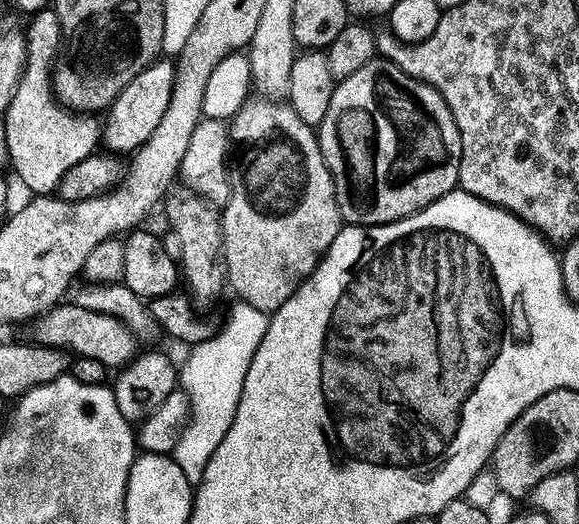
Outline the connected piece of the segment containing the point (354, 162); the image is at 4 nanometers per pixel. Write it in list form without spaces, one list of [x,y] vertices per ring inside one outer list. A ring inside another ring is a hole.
[[[375,58],[371,62],[367,62],[367,66],[355,70],[355,74],[340,81],[331,94],[331,106],[327,106],[327,115],[315,131],[319,146],[323,150],[323,162],[327,162],[327,170],[331,170],[337,205],[341,211],[341,219],[345,224],[390,224],[423,210],[431,202],[443,198],[458,187],[461,139],[459,138],[459,130],[455,126],[455,118],[451,114],[447,102],[443,102],[439,90],[427,86],[427,82],[411,78],[411,74],[407,74],[400,66],[391,63],[390,60]]]

